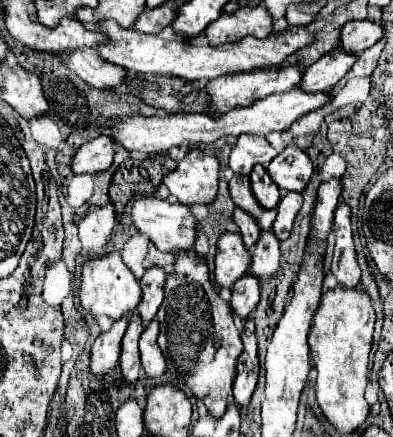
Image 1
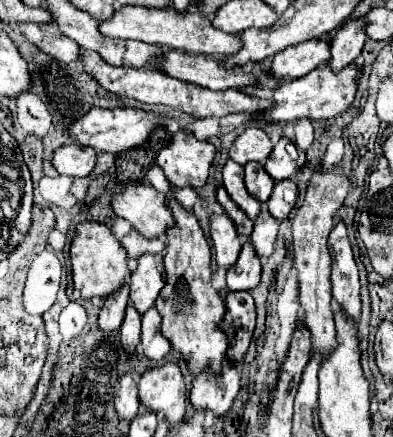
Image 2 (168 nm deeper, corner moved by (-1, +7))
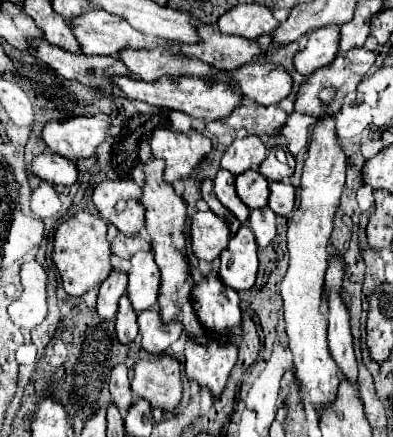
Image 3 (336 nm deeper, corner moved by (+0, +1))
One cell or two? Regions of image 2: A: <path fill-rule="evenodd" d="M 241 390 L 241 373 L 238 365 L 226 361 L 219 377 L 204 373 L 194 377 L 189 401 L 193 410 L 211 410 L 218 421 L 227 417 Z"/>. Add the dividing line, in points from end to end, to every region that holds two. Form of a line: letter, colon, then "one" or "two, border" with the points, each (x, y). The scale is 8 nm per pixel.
A: one

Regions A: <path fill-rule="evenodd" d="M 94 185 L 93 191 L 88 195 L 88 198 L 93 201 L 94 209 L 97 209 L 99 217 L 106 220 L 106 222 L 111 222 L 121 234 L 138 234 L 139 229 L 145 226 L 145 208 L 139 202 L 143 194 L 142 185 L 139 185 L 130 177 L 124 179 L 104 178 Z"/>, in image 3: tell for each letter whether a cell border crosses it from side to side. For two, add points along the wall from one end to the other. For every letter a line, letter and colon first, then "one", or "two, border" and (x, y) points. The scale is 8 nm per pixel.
A: one

